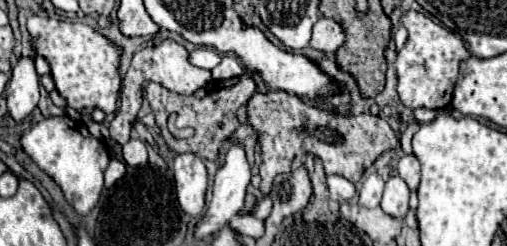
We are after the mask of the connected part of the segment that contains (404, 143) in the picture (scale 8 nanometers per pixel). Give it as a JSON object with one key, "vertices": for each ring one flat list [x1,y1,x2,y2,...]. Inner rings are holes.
{"vertices":[[409,123,409,127,401,133,401,149,403,149,403,153,413,153,411,151,411,137,417,133,417,129,419,129,419,123]]}

